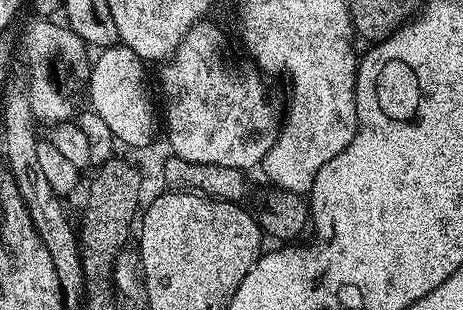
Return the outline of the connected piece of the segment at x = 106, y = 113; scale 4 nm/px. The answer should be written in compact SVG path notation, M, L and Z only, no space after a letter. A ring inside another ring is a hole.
M116 44L114 46L108 46L106 48L100 49L98 51L99 54L95 58L95 63L91 66L91 75L87 78L87 94L89 97L91 97L91 104L89 104L90 109L95 112L97 116L101 118L105 122L105 124L108 125L109 132L111 133L112 137L115 140L118 140L120 143L121 141L124 142L127 146L147 146L150 144L151 141L155 138L155 110L157 114L157 106L155 103L155 106L153 103L151 103L151 94L149 91L147 91L147 70L148 67L145 65L142 58L139 58L137 56L137 52L133 52L130 48L127 46L124 46L122 44Z

